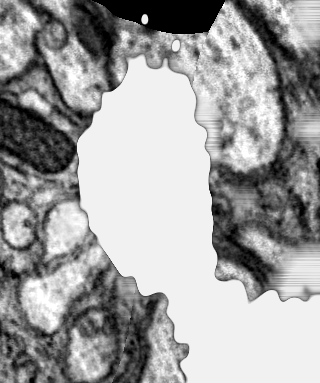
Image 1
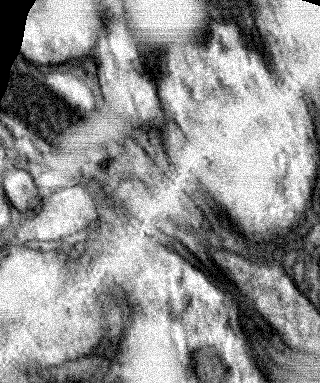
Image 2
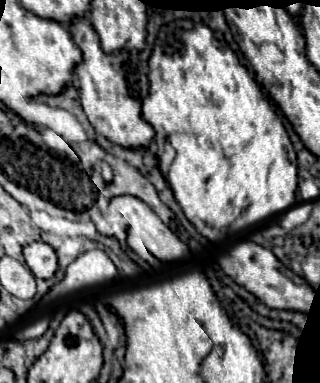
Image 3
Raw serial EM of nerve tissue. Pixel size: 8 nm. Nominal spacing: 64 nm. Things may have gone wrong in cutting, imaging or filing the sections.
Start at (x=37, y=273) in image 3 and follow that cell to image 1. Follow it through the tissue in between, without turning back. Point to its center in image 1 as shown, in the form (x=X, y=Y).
(x=18, y=221)

